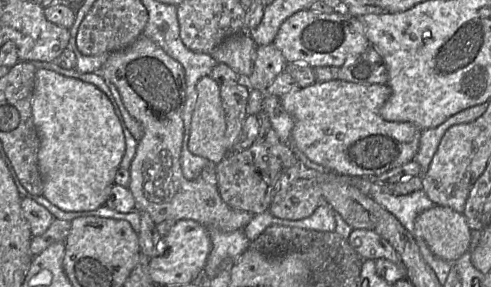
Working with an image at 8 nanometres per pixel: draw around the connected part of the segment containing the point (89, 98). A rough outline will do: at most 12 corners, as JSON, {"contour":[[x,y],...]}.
{"contour":[[38,68],[42,196],[105,205],[126,148],[108,97]]}

